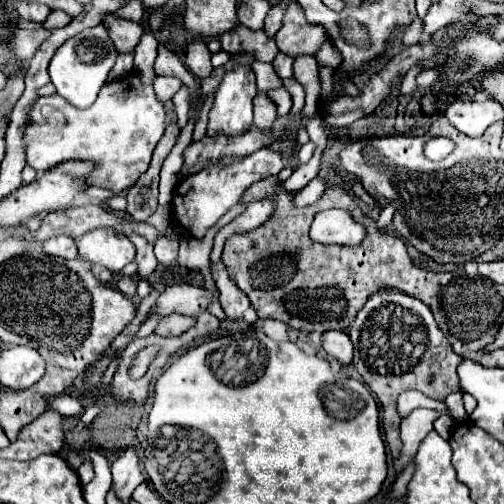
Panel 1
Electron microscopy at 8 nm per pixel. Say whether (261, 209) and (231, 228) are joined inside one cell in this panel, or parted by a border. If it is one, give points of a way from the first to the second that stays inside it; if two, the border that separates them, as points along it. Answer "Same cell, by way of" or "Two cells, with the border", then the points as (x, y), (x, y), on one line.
Same cell, by way of (248, 222)

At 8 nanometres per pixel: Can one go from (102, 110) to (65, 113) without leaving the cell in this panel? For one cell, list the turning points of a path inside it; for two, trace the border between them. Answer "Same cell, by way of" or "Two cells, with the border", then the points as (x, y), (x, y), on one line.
Same cell, by way of (68, 113)

